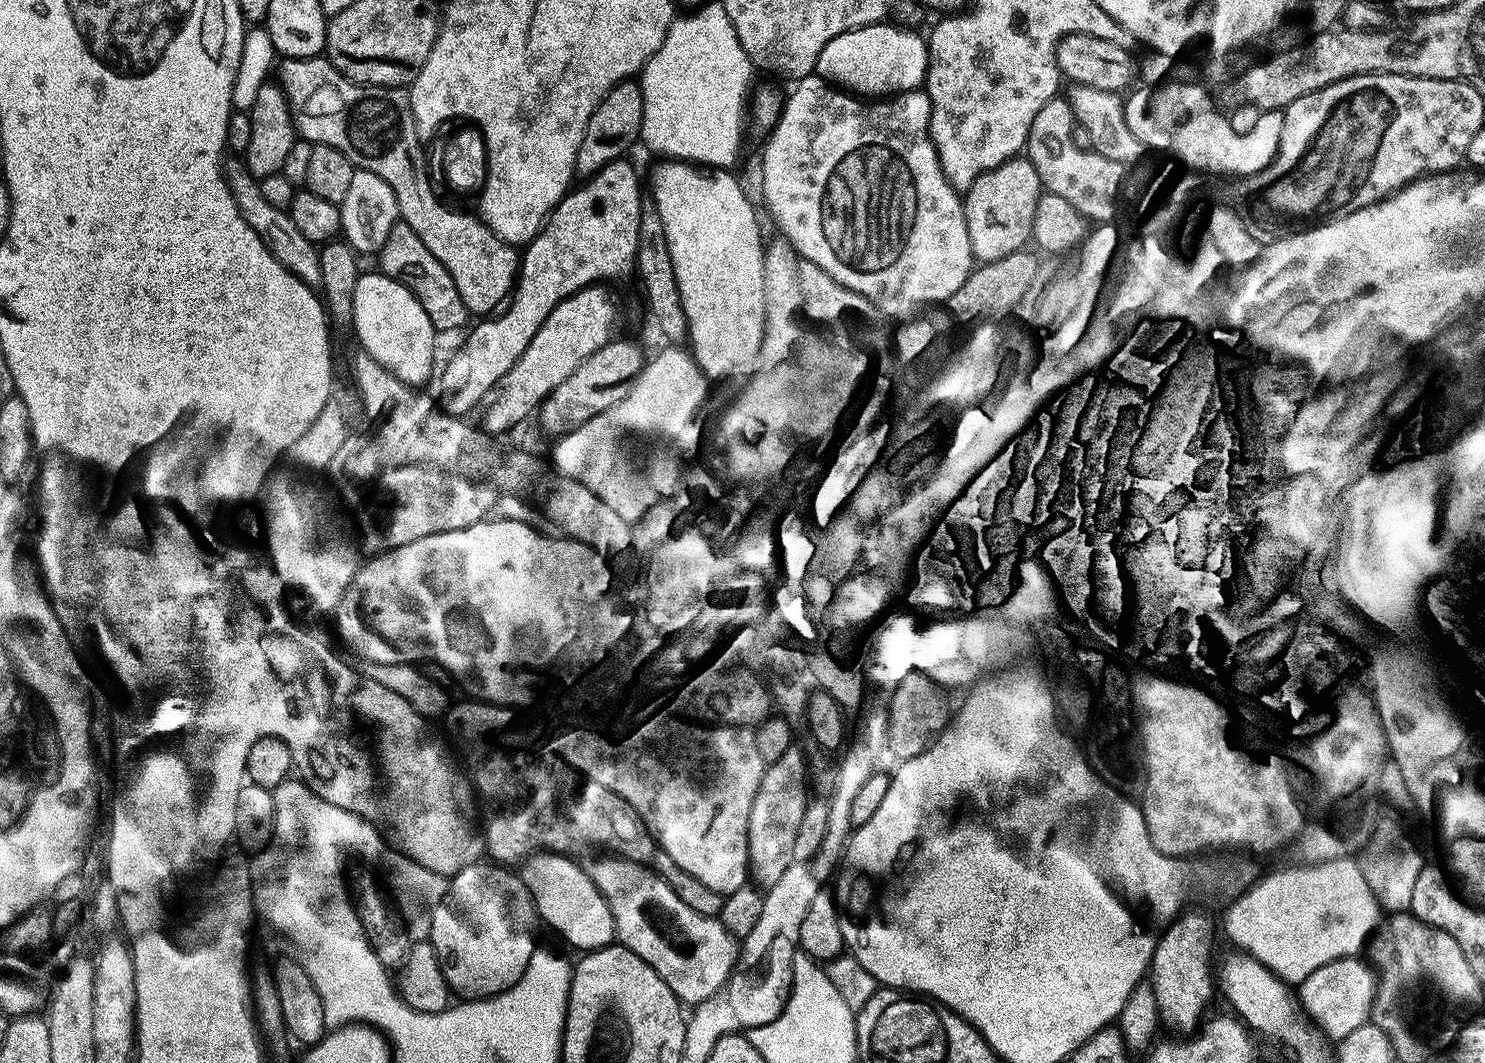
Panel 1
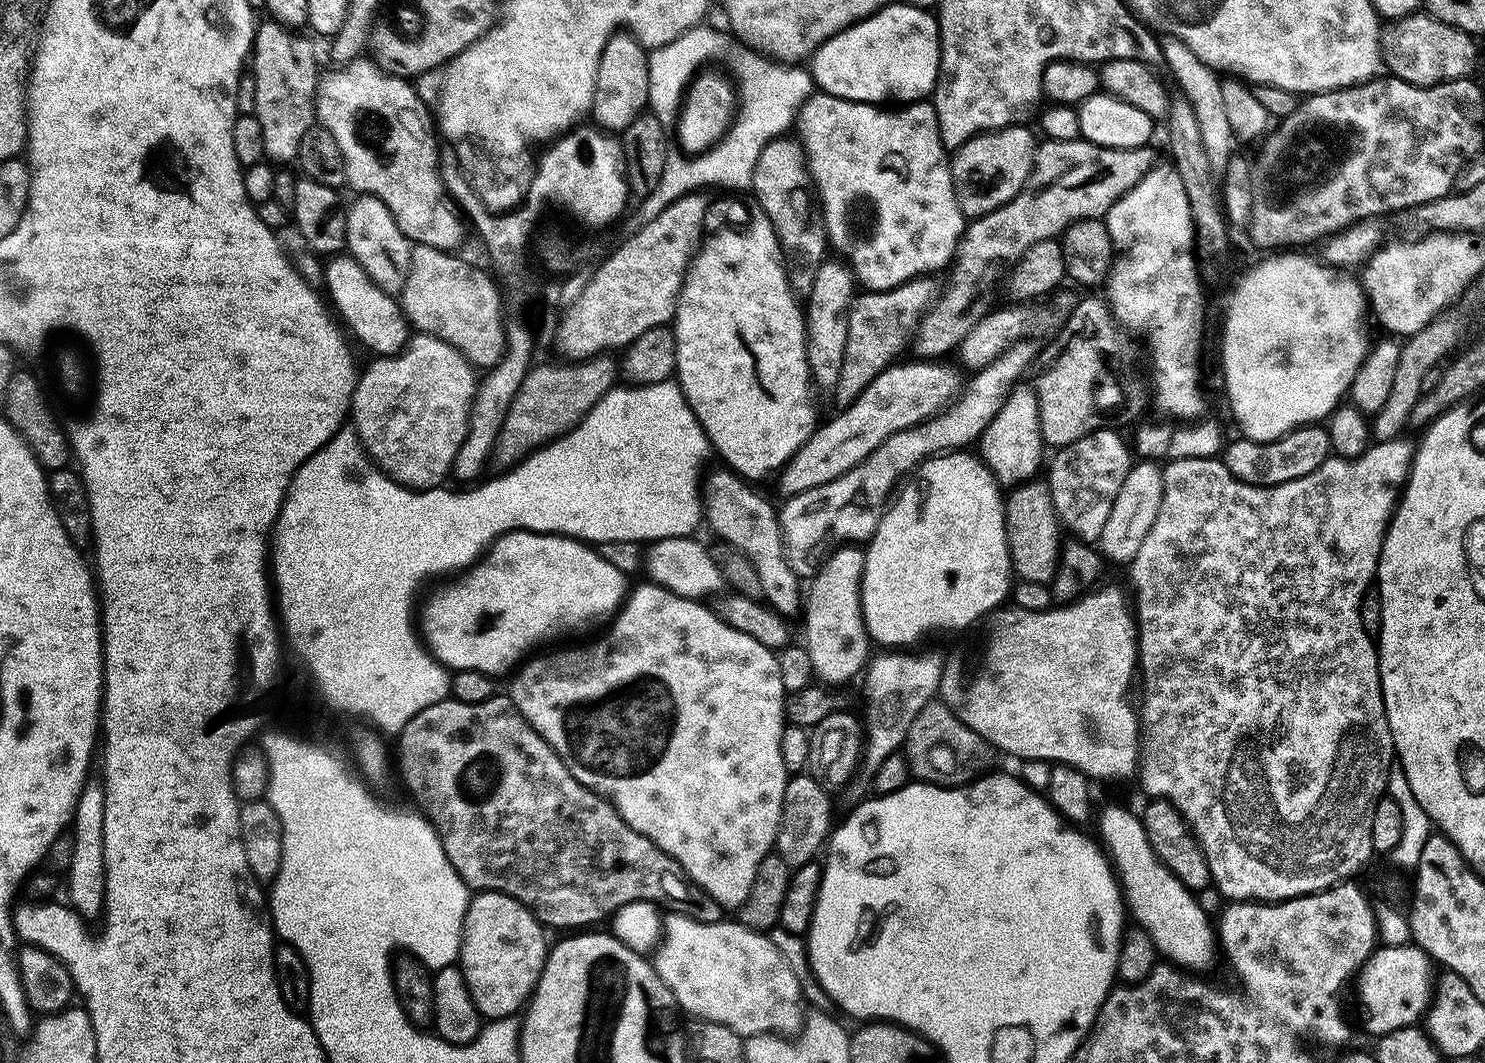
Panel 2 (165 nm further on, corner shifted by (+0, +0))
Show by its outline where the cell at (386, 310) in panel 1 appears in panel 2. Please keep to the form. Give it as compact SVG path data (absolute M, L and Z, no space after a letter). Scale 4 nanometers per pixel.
M351 254L331 257L326 264L326 285L353 334L377 357L397 356L408 347L410 325L401 301L383 292Z

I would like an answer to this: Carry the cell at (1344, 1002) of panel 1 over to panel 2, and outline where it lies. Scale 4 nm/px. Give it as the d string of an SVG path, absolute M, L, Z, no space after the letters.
M1377 947L1360 970L1360 1004L1368 1015L1368 1032L1373 1038L1394 1034L1394 1030L1419 1025L1434 1003L1434 961L1421 948Z

